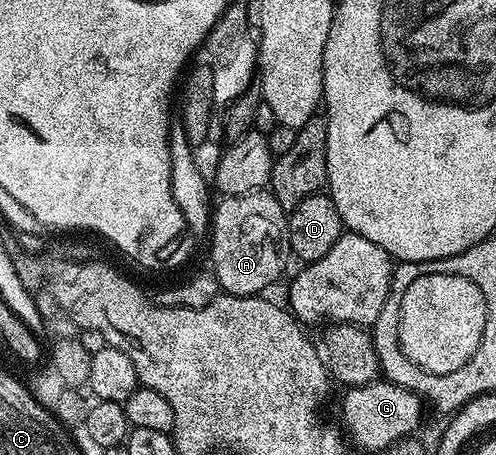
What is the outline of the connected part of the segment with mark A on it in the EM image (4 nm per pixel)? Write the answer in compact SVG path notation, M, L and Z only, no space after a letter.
M264 189L262 191L254 191L248 195L228 195L220 198L218 202L214 204L213 214L211 216L211 225L209 228L209 240L211 239L211 264L209 264L210 270L217 277L220 288L228 295L259 295L266 287L271 287L279 279L279 274L283 271L283 251L288 250L287 246L287 217L288 212L278 201L275 200L275 196L271 194L270 190Z

